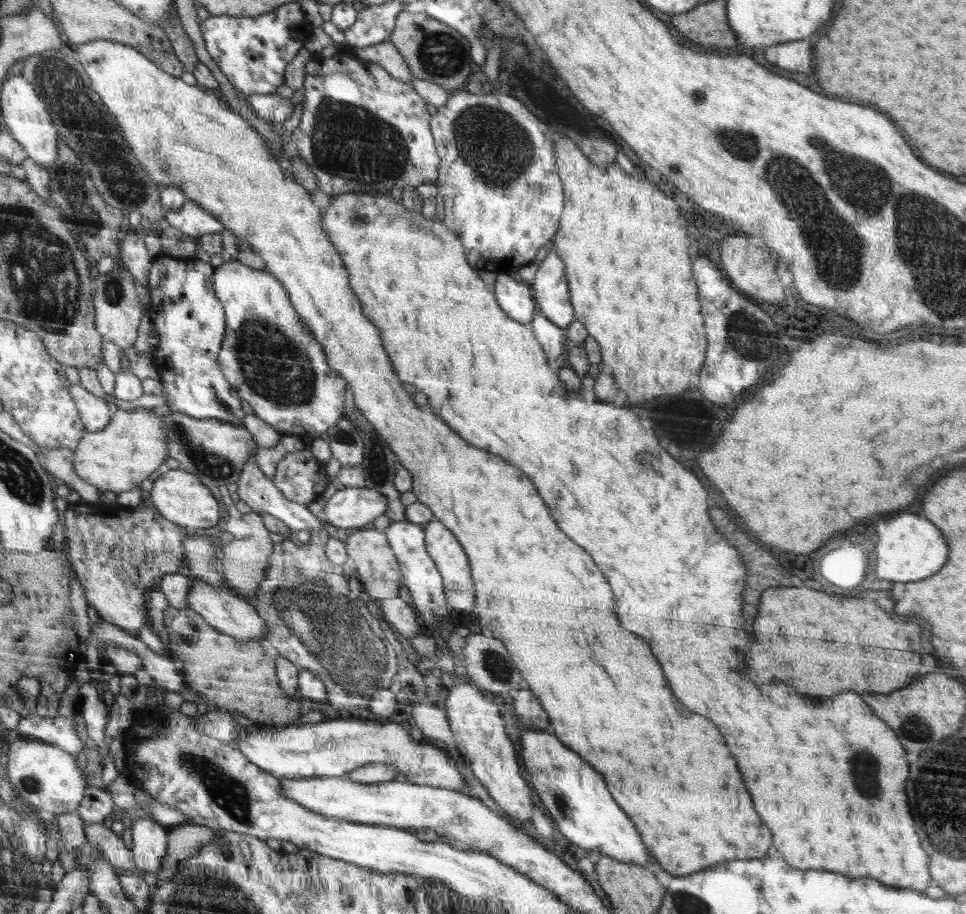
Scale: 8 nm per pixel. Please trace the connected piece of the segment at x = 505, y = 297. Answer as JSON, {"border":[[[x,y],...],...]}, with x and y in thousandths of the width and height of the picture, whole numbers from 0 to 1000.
{"border":[[[524,299],[507,303],[514,332],[532,350],[547,354],[557,344],[556,333],[550,315],[541,307],[536,309]]]}

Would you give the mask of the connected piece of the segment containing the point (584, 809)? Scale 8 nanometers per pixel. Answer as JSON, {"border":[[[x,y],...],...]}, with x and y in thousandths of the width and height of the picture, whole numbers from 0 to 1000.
{"border":[[[545,793],[542,795],[543,798],[538,805],[542,841],[548,846],[547,853],[556,863],[557,871],[560,871],[561,880],[567,886],[566,891],[572,896],[571,900],[576,908],[580,908],[583,916],[590,919],[592,923],[611,931],[620,930],[623,932],[623,935],[629,935],[636,941],[667,947],[670,943],[673,943],[675,935],[671,931],[671,926],[667,922],[664,912],[660,912],[660,908],[656,906],[656,902],[652,899],[652,895],[634,875],[631,867],[627,864],[625,851],[615,840],[611,840],[596,823],[588,821],[576,805]]]}

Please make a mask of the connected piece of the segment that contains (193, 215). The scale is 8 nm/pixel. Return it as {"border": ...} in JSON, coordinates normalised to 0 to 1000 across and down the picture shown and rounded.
{"border":[[[196,219],[183,231],[172,231],[171,246],[203,260],[209,257],[228,256],[234,252],[230,243],[217,232]]]}

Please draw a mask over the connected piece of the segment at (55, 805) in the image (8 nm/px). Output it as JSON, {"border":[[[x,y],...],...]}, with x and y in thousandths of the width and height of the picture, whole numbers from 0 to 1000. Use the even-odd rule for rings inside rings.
{"border":[[[19,809],[9,814],[8,823],[6,841],[13,862],[25,876],[49,892],[79,887],[92,867],[90,854],[86,852],[87,845],[79,837],[79,828],[75,824],[40,809],[35,812]]]}

